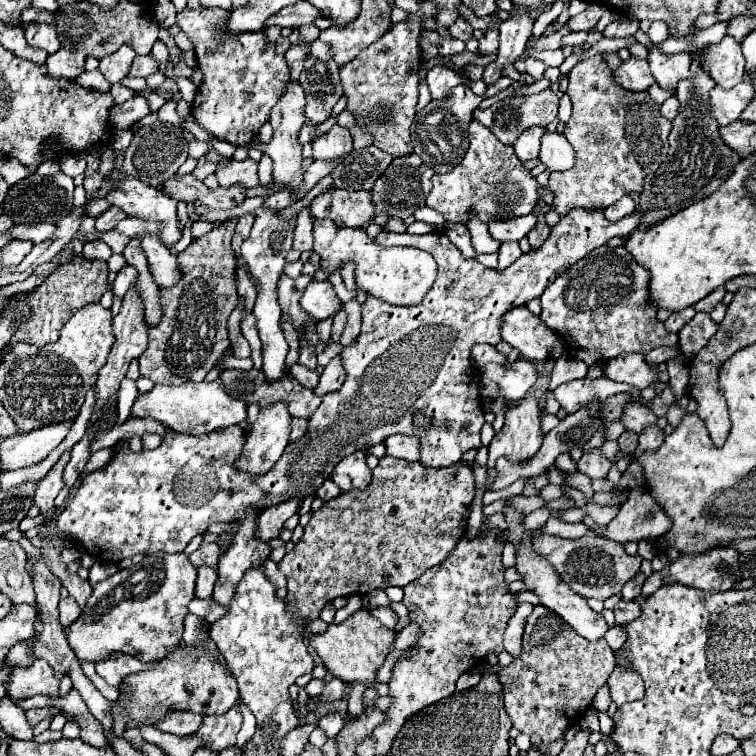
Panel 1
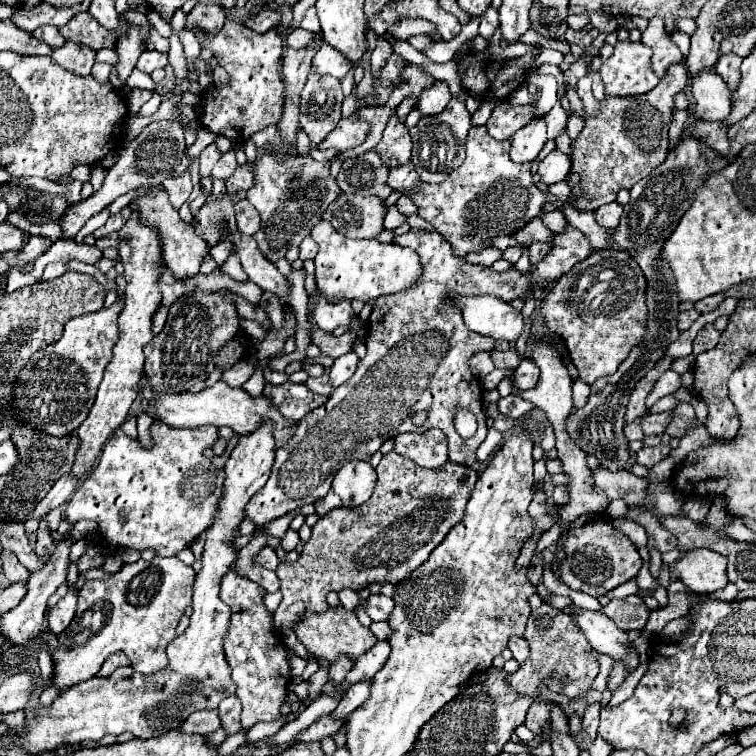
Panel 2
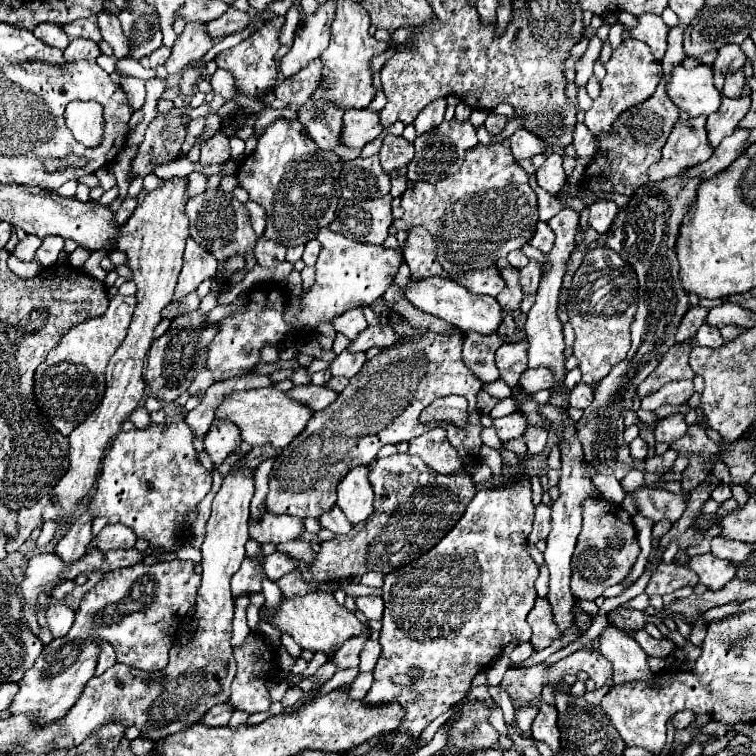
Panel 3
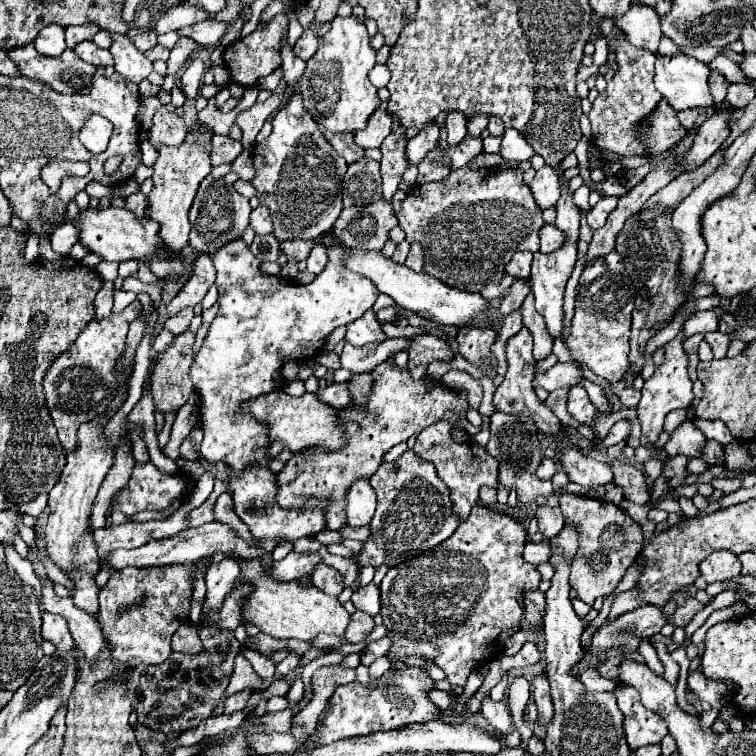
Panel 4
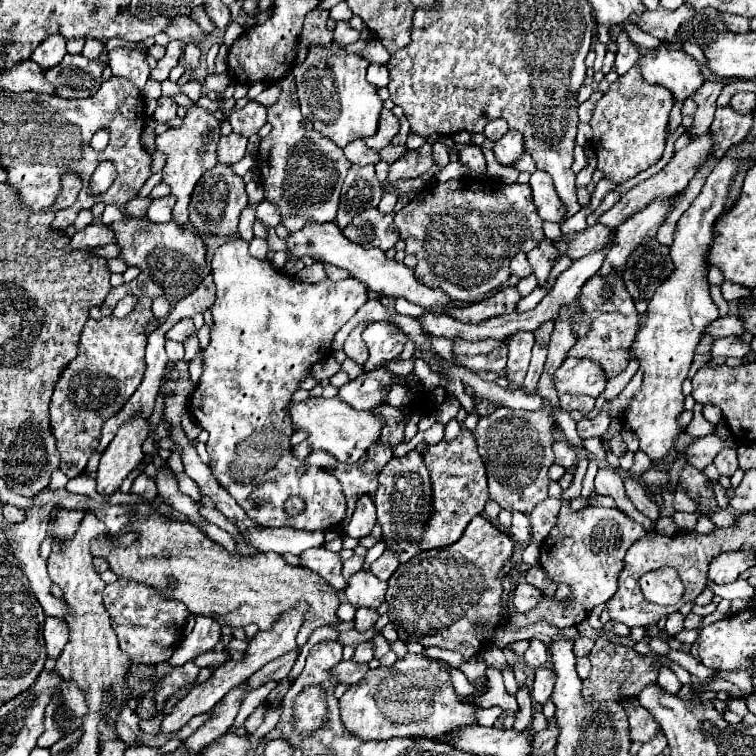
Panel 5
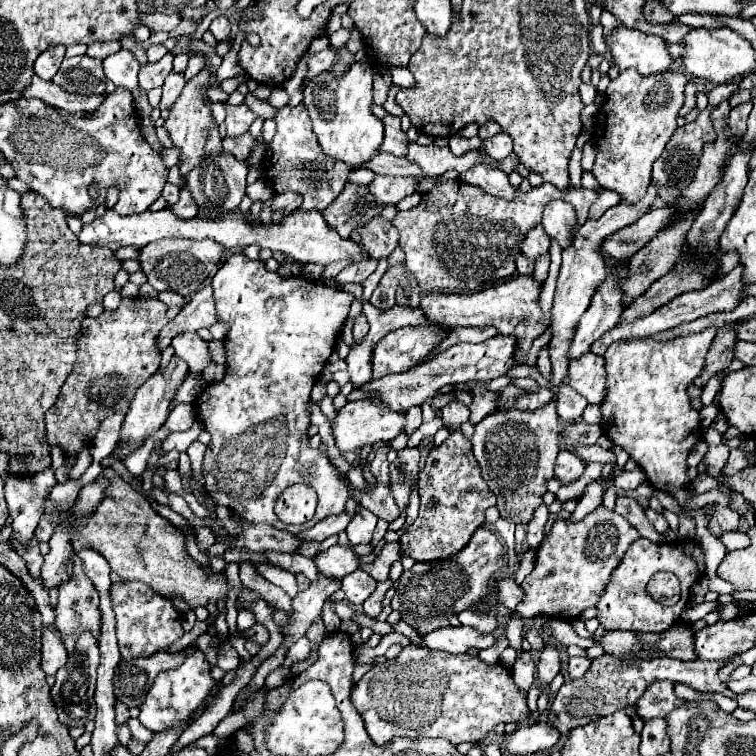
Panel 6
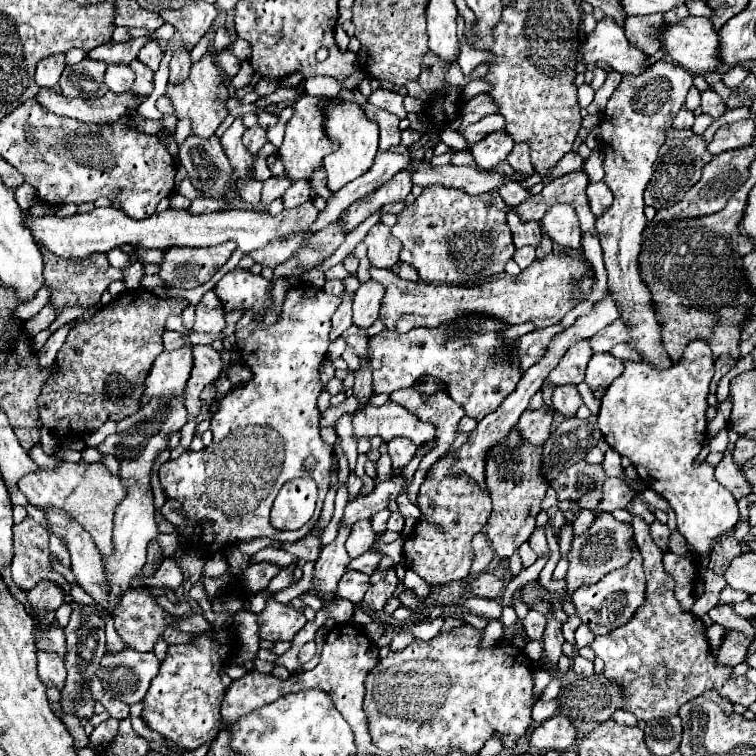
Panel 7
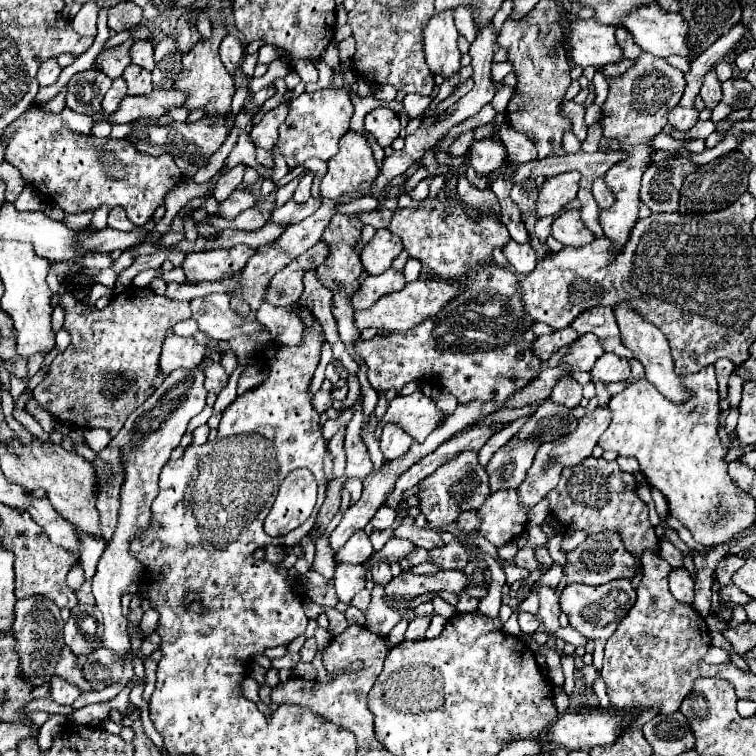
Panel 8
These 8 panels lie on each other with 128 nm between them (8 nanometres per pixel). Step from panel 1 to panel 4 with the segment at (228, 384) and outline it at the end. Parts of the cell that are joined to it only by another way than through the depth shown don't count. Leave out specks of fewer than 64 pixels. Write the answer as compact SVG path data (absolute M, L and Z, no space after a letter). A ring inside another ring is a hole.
M330 384L324 390L318 390L318 396L322 402L326 402L334 408L346 408L352 404L348 384Z

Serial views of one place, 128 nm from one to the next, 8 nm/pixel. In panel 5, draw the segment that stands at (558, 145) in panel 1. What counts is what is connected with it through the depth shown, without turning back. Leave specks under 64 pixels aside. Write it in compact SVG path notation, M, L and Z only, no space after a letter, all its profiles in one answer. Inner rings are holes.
M536 170L530 178L530 188L534 194L534 204L538 208L538 214L542 220L548 222L562 222L566 214L566 206L562 206L562 200L558 198L550 174L542 170Z

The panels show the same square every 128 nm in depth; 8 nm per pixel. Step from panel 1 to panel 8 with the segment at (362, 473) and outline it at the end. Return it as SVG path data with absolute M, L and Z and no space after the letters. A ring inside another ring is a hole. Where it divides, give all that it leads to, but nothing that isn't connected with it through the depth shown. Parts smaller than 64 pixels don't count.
M358 530L350 536L350 540L342 546L342 550L338 550L338 554L334 554L336 562L348 562L348 564L362 564L366 562L366 558L370 558L372 554L372 544L366 536L364 530Z

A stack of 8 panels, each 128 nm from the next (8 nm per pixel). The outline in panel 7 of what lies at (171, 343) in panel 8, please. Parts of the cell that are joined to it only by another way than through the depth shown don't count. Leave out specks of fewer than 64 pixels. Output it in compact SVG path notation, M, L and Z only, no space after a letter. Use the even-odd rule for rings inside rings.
M186 344L174 352L162 352L156 362L152 364L152 370L146 378L146 394L142 398L142 406L154 396L154 394L182 394L186 388L186 382L190 378L192 370L192 346Z

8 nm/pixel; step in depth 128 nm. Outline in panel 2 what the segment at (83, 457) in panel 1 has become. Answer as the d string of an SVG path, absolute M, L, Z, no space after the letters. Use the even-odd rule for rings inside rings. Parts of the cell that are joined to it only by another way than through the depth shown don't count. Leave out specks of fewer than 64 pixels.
M70 472L64 474L64 476L52 486L52 490L38 502L36 510L26 516L26 520L32 520L32 518L34 518L34 520L42 520L48 512L52 512L54 508L62 506L62 504L74 494L76 486L78 486L78 480L76 480Z

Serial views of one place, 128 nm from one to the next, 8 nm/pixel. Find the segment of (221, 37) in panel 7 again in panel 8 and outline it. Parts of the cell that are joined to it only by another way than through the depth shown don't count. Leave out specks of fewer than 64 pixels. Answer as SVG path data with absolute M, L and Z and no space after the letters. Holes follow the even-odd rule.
M226 36L220 46L220 58L222 58L226 70L230 74L234 74L244 60L244 44L234 36Z

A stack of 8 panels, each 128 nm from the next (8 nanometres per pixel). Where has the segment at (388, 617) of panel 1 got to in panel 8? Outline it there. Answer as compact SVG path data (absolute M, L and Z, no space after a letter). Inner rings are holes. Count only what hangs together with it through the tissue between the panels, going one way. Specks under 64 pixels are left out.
M338 564L336 566L334 588L342 602L350 602L364 586L366 586L364 566L354 566L354 564Z

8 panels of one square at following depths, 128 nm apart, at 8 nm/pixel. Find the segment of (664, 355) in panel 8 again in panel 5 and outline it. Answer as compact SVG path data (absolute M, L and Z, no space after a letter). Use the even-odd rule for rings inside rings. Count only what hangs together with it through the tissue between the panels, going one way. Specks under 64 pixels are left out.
M638 66L630 68L624 76L610 84L610 90L596 102L592 116L592 148L598 158L598 170L616 184L622 184L642 170L656 164L664 152L668 138L668 116L674 96L664 86L648 84Z

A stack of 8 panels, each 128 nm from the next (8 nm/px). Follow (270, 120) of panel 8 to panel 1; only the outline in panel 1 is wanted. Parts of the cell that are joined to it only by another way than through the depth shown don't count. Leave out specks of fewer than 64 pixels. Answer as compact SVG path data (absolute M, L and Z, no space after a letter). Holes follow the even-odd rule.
M202 156L200 160L198 160L198 166L196 166L196 170L192 172L198 180L204 180L206 176L210 176L210 174L214 174L216 172L216 164L214 162L210 162L210 160L206 160L206 156Z

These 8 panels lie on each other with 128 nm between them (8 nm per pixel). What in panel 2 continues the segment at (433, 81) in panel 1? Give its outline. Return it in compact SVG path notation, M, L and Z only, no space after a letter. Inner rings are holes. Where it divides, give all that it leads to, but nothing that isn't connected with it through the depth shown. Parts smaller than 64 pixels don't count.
M436 82L432 88L424 90L422 96L420 96L420 102L418 102L418 110L422 116L434 116L434 114L440 114L446 104L450 102L450 92L448 92L448 86L446 82Z

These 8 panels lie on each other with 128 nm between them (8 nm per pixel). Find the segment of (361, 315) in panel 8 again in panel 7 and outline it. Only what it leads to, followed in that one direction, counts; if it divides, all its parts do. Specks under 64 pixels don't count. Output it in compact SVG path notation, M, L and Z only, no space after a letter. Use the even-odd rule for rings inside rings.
M548 254L542 260L534 260L532 266L520 272L518 278L506 276L496 278L478 286L448 286L448 284L426 284L422 280L408 282L400 276L392 274L391 269L370 267L370 276L378 281L386 290L384 306L380 308L380 320L388 330L408 332L418 326L434 328L442 322L450 322L466 312L484 312L488 316L500 318L508 324L524 324L534 322L536 328L546 328L558 324L572 308L576 292L572 288L574 278L580 278L590 270L590 262L586 258L574 258L570 254Z

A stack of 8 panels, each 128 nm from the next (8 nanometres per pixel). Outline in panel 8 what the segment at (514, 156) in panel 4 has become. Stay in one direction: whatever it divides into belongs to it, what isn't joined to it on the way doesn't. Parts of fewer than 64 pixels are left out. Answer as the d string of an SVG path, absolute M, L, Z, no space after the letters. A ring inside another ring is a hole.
M492 138L474 142L470 146L470 164L476 170L476 174L480 174L480 176L488 176L494 170L498 170L504 162L504 156L506 156L504 144L496 142Z

